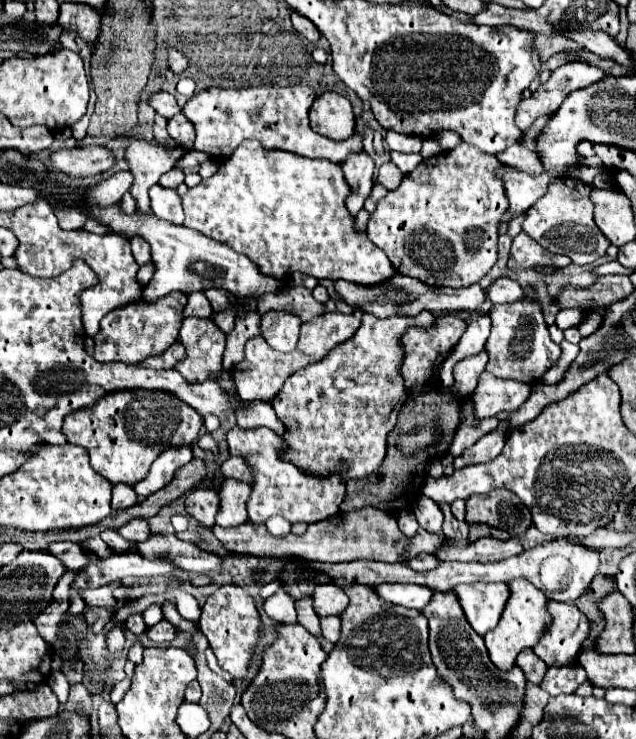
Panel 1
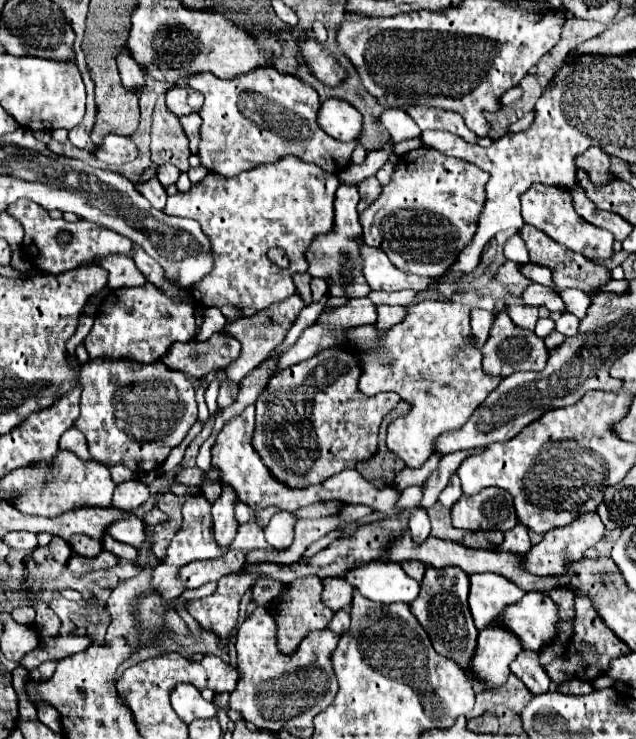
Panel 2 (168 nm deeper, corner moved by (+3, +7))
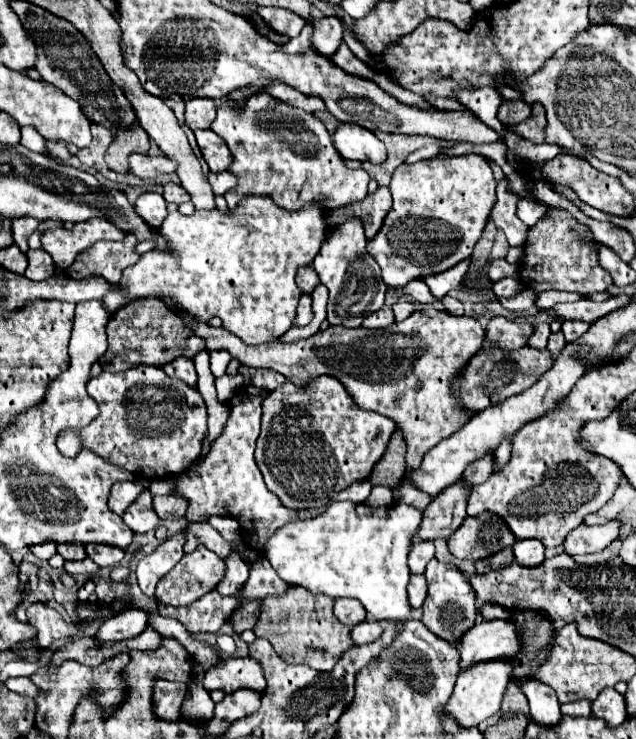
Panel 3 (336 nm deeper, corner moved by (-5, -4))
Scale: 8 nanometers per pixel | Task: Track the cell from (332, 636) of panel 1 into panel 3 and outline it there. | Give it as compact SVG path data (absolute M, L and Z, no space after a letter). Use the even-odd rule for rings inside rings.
M363 621L355 627L351 627L351 641L353 641L353 645L367 645L367 643L373 643L381 633L383 633L381 623Z

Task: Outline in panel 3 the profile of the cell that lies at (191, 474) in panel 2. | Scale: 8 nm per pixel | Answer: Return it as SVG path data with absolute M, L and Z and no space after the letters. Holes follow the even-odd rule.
M165 495L165 497L155 497L153 505L161 519L179 519L185 515L189 503L179 495Z

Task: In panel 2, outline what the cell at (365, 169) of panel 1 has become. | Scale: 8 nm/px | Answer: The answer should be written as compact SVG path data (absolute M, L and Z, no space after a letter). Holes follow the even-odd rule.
M341 184L335 194L335 224L331 232L323 236L315 236L311 242L311 248L307 250L307 262L309 262L309 274L319 276L327 280L329 284L329 296L347 296L347 298L363 298L371 292L369 284L365 284L363 276L363 258L359 252L359 238L361 238L361 224L357 214L357 202L359 192L357 186L345 186Z

